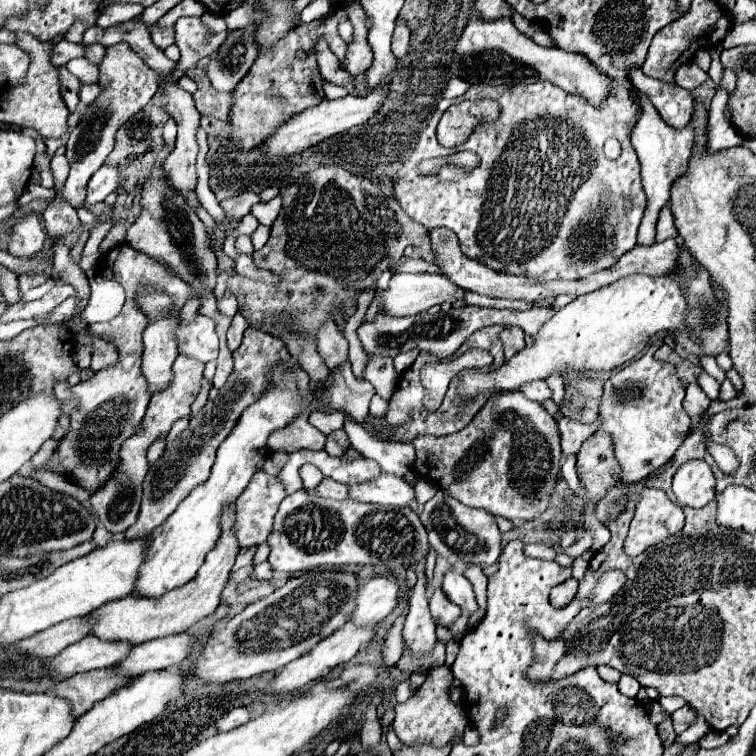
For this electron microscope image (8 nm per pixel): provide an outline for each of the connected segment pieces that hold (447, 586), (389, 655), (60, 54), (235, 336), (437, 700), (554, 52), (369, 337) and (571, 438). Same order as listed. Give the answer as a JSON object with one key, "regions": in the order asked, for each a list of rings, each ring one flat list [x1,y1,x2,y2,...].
{"regions":[[[448,569,444,573,442,589,450,597,450,601,454,601,458,607,468,609,470,613,474,613,478,609,476,597,474,597,474,591,472,591,472,585,470,585,470,581,460,571]],[[408,605,404,607,402,615,396,617,396,621,392,623,392,627,390,627,388,633,386,633,386,639,384,639,384,645,382,645,382,655,384,655,382,665,384,665,384,667,396,665,396,661,402,657,402,647,404,647,404,641,402,641,402,627,404,627,406,615,408,615]],[[62,39,60,43,54,45,54,53,52,55,54,55,54,65,66,65,70,59,82,57,84,55,84,47,68,43,66,39]],[[236,313,234,319,232,319,232,325,230,325,230,329,228,329,228,349,230,349,230,351,234,351,234,349,240,345,242,333,244,333,246,327,248,327,248,321,246,321,240,313]],[[448,665,432,669,428,673,424,685,416,691,416,695,410,697,408,701,396,705,396,719,392,725,402,743,412,745,412,743,428,741,432,745,442,747,450,741,460,741,464,727,466,727,466,711,462,709,462,705,450,701,448,689,450,689,452,681,454,681,454,675]],[[468,19,462,35,456,41,450,71,464,79,466,83,486,83,486,85,510,85,510,83,534,83,550,81,566,91,586,97,592,105,600,105,610,93,610,79,602,75,586,57,572,55,556,47,536,45,532,39,522,35,510,19]],[[464,305,460,309,450,309,448,313,436,313,436,315,420,313,414,317,386,317,384,313,378,313,374,323,362,323,358,327,358,337,360,337,366,353,396,357,398,353,418,347,420,351,430,351,436,357,444,359,444,357,450,357,474,331,478,331,482,327,518,325,526,333,534,335,534,333,538,333,540,325,546,319,550,319,552,315,554,315,554,309,540,309,540,307,532,307,528,311,512,311,512,309,492,309,492,307,488,309,488,307,472,307,472,305]],[[552,400,545,401,543,406,554,417,556,423,558,423,560,437,562,437,562,451,566,455,570,455,570,453,576,455,578,447,582,445,582,439,588,439,590,435,594,435,596,429,598,429,598,425,600,425,600,417,594,423,588,423,588,425,562,417,559,408]]]}

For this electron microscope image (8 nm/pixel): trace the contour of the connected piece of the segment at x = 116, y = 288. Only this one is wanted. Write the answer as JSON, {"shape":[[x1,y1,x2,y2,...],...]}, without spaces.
{"shape":[[88,269,86,277,90,281,92,295,90,295,88,307,82,313,82,319,88,325,114,319,120,313,122,305,124,305,124,289,122,289,122,285,116,283,116,281,104,279,94,269]]}

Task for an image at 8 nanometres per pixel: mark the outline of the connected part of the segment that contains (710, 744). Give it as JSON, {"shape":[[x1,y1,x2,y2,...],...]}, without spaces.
{"shape":[[710,731,708,735,704,735,702,739,700,739,700,747,702,749,716,749,716,747,720,747,722,743,726,743,730,737,728,737,728,733,718,733,718,731]]}

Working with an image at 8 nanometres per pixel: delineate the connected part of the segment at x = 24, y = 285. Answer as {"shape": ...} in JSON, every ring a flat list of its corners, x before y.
{"shape":[[18,273,18,279,20,279,20,291,28,291,32,287,38,287,42,285,48,275,38,275,38,273]]}

